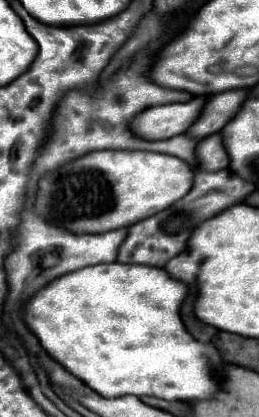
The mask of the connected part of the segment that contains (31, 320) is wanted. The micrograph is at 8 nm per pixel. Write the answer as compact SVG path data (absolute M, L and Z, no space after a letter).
M115 261L91 265L89 269L49 281L45 289L39 289L29 297L29 301L25 301L21 319L39 339L49 357L61 361L69 373L85 381L85 385L101 397L153 395L167 401L209 399L217 393L217 379L209 359L205 357L203 345L187 333L179 317L179 307L185 295L187 287L181 281L171 279L163 269L149 265L121 265Z

